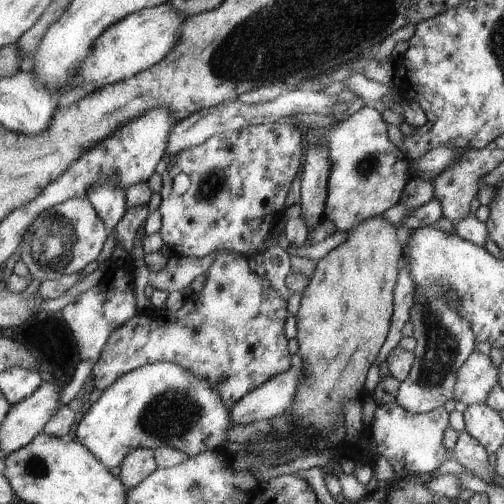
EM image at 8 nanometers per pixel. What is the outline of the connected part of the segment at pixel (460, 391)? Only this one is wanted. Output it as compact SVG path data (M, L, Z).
M476 349L456 371L454 400L466 406L484 403L492 388L499 385L497 368L488 355Z

